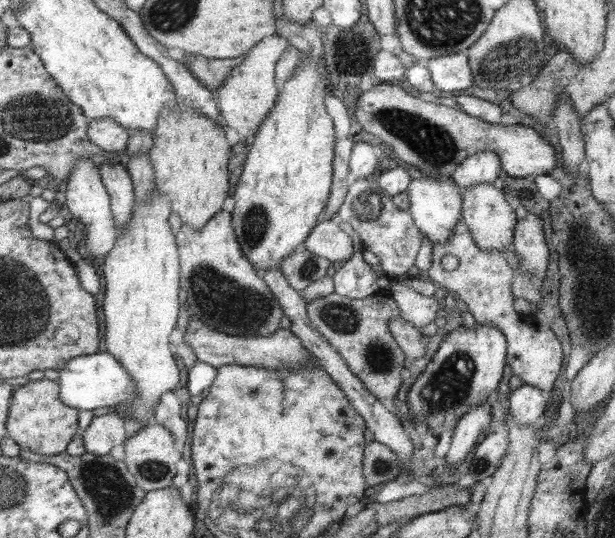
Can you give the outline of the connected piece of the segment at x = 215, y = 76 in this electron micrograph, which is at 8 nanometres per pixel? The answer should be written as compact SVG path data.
M184 54L181 62L191 67L193 75L203 82L203 85L211 91L216 92L221 89L221 85L229 80L229 75L237 68L237 65L243 63L245 58L221 59L221 58L205 58L197 54Z

